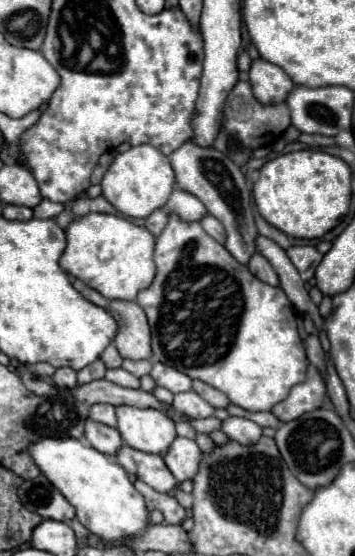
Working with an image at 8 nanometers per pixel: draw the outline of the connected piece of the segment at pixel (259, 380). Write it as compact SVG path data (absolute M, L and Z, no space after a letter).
M169 215L169 223L167 227L163 229L163 233L157 237L157 245L155 245L155 263L157 263L157 275L155 275L155 281L151 283L149 289L141 291L137 295L137 303L143 307L143 311L147 313L147 319L149 319L149 325L151 325L151 335L153 335L153 357L151 361L159 361L159 363L165 363L165 365L171 365L175 367L177 371L189 375L191 379L201 379L209 385L213 385L215 389L223 391L231 403L247 409L247 411L271 411L273 405L277 405L281 399L285 399L285 395L289 395L291 387L297 385L297 383L303 383L305 381L305 371L307 371L307 355L305 355L305 349L303 349L303 343L301 343L301 337L299 337L299 329L297 329L297 323L295 323L295 311L293 311L293 305L289 303L287 295L283 293L281 287L271 287L267 283L263 283L261 279L257 279L245 265L237 263L233 259L233 255L229 255L229 251L217 243L215 239L209 239L209 235L205 235L201 223L185 223L179 215Z

